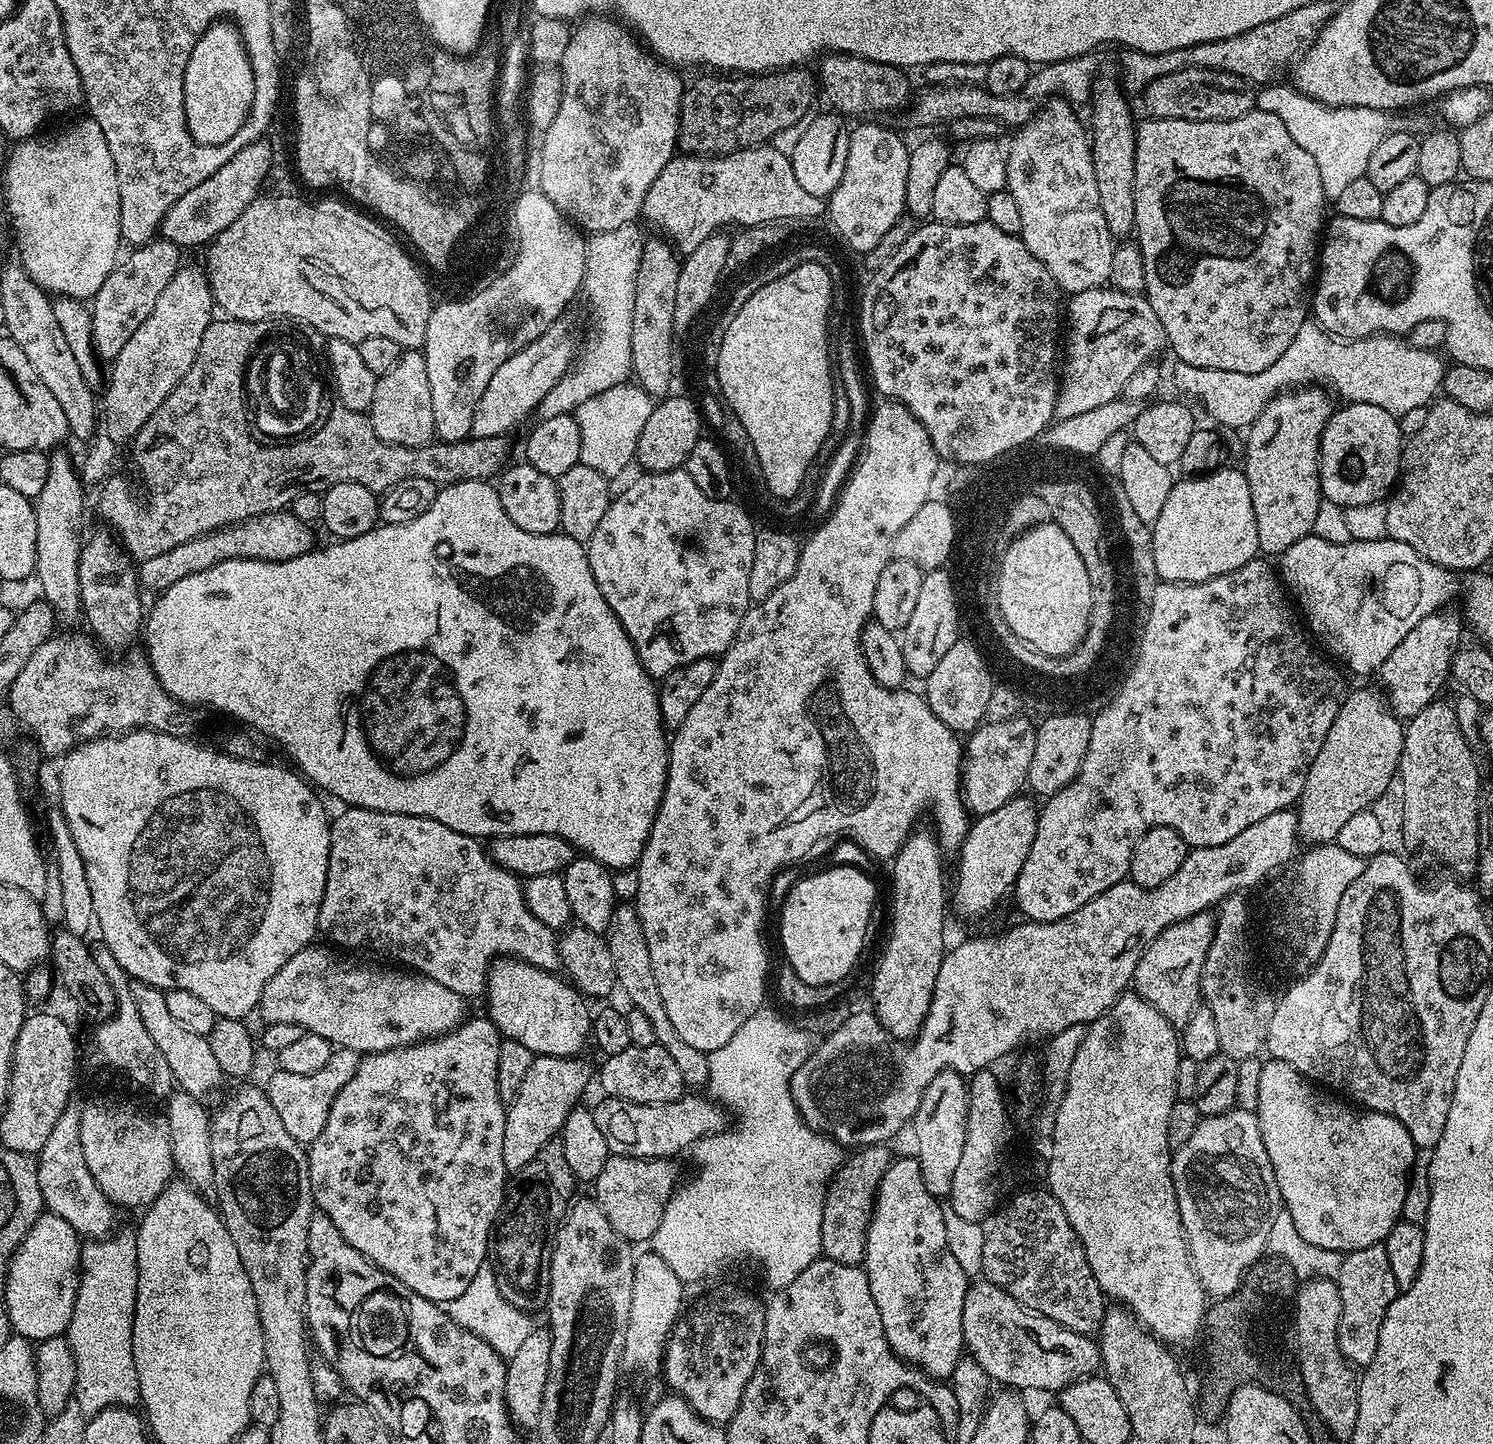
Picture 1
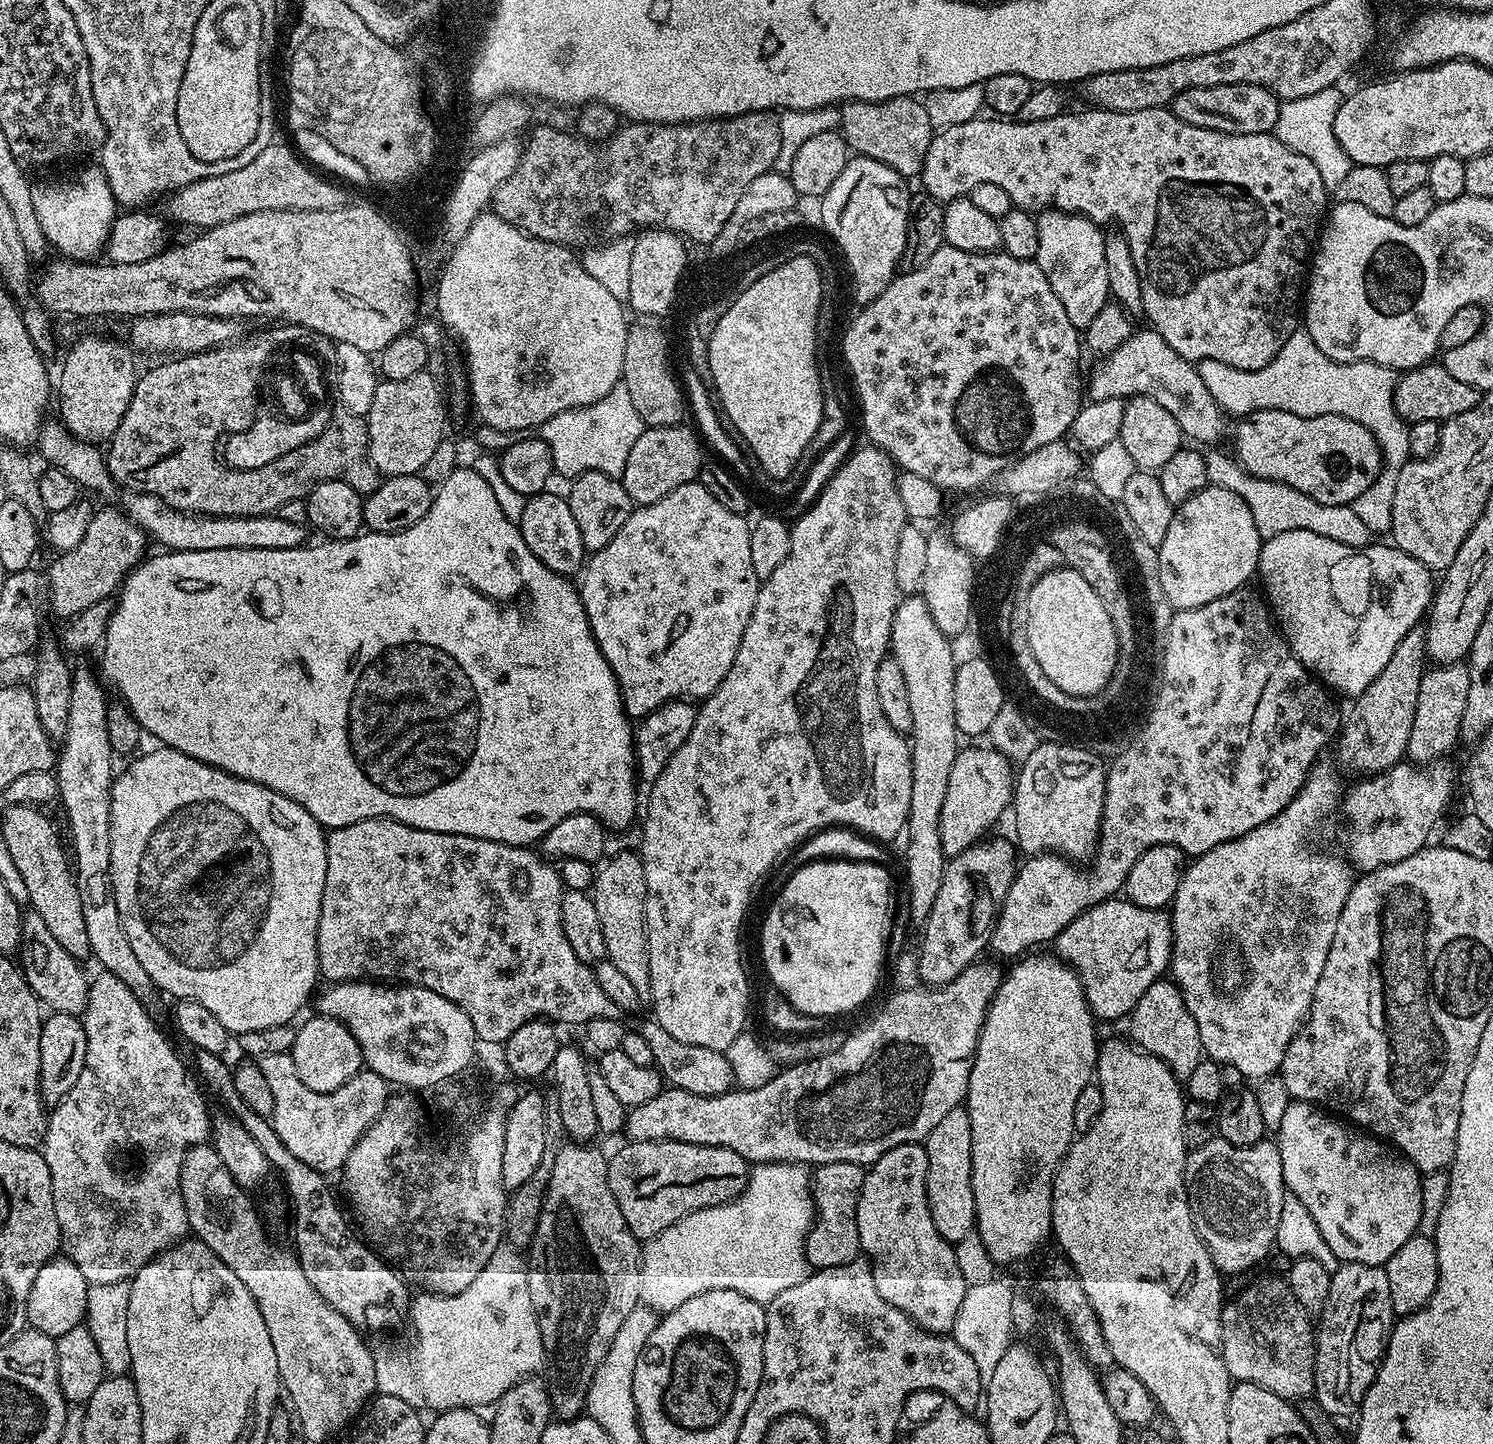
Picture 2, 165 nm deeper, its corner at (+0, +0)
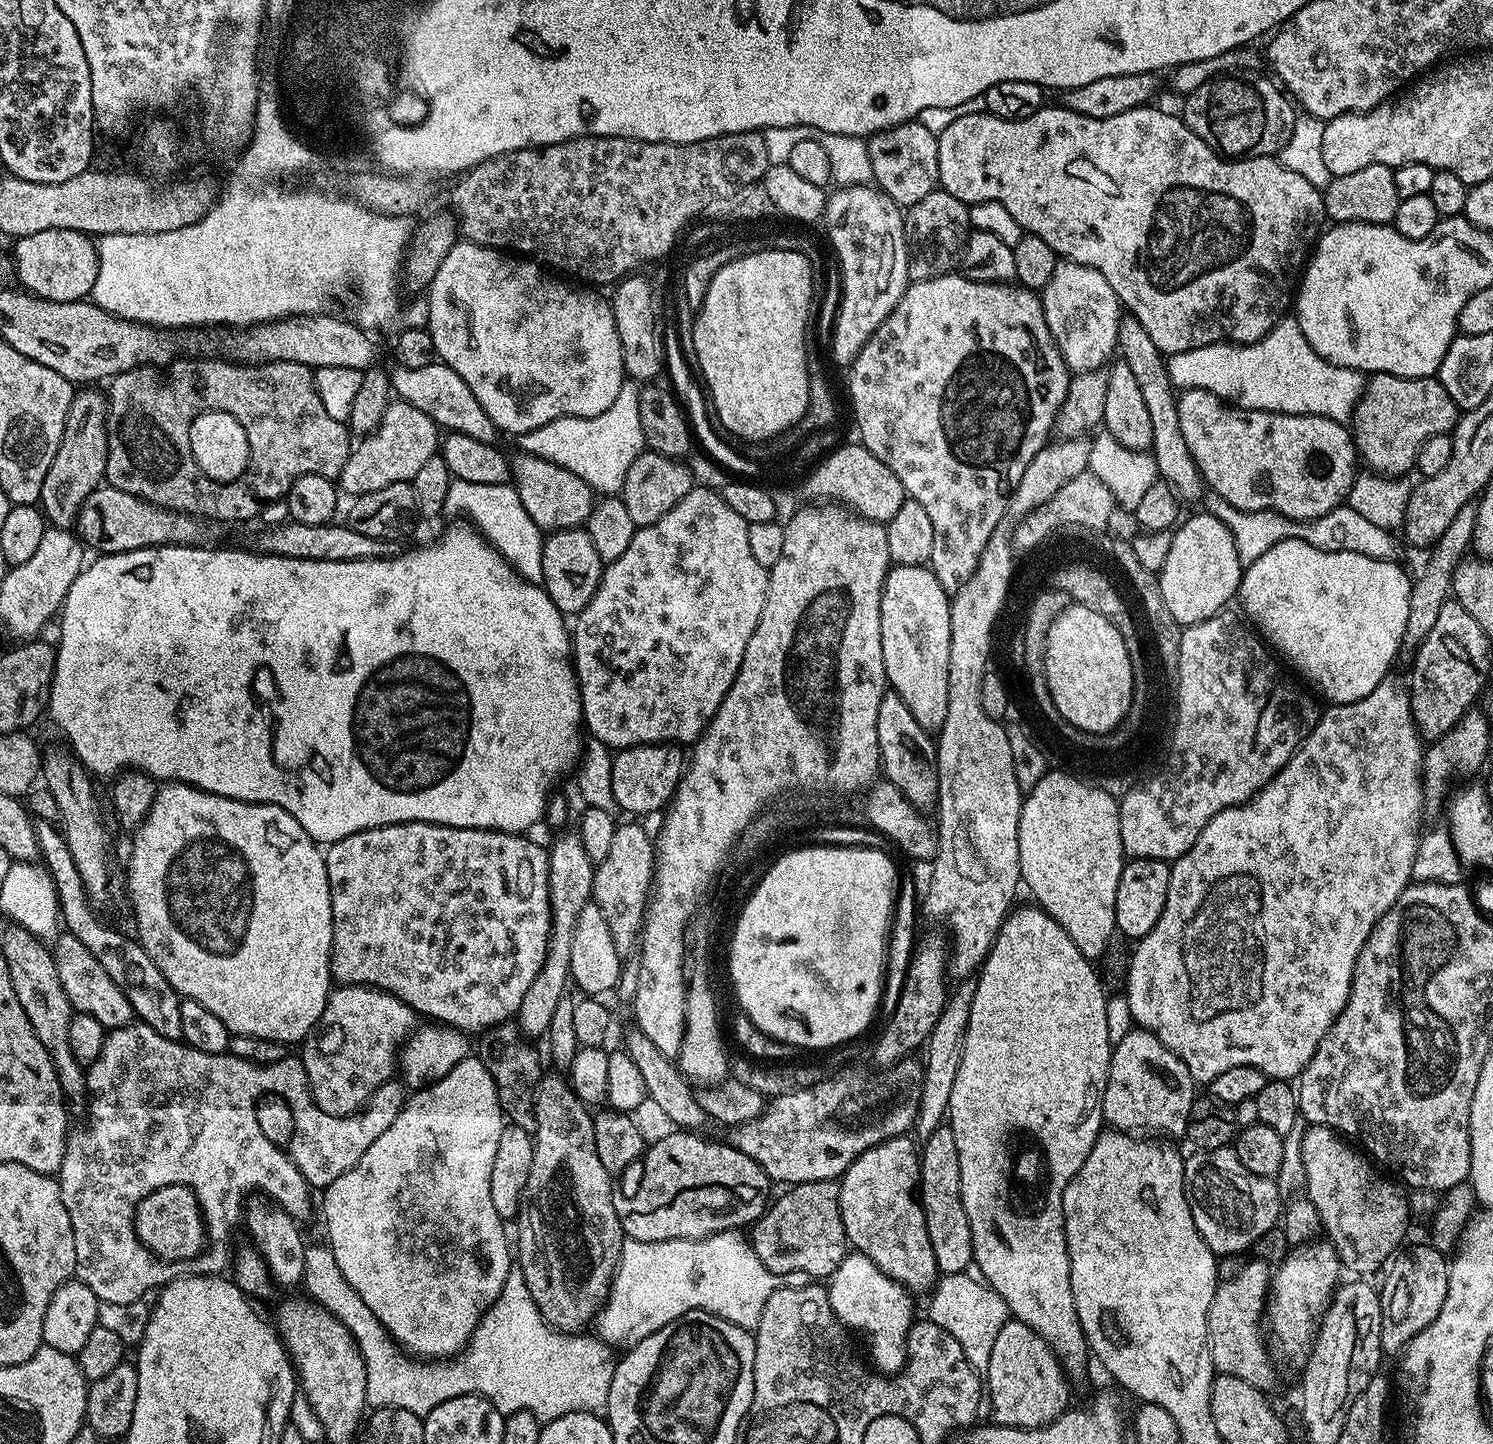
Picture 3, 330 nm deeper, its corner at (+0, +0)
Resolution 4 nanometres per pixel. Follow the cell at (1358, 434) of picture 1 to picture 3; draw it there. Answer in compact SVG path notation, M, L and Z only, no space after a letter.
M1185 388L1179 393L1176 401L1178 406L1178 426L1182 426L1182 434L1186 438L1186 446L1190 446L1190 454L1200 471L1205 485L1218 495L1230 506L1234 506L1239 512L1277 512L1291 520L1317 520L1322 514L1330 514L1330 510L1341 507L1347 501L1352 483L1358 475L1358 453L1356 442L1352 433L1339 420L1331 420L1329 416L1299 416L1298 414L1286 414L1285 412L1259 412L1249 408L1238 408L1214 394L1197 388Z

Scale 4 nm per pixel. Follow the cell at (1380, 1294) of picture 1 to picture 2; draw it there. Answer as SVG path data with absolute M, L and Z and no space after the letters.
M1341 1263L1332 1273L1328 1287L1328 1297L1324 1299L1316 1334L1316 1391L1315 1400L1331 1418L1348 1416L1359 1409L1364 1401L1366 1390L1376 1378L1376 1369L1388 1346L1388 1337L1392 1334L1394 1313L1390 1302L1390 1278L1387 1267L1378 1264Z

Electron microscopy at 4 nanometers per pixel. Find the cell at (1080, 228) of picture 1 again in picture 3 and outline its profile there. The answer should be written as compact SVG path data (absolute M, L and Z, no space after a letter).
M1061 259L1050 276L1050 282L1042 290L1042 299L1046 326L1050 326L1052 340L1058 346L1069 373L1095 372L1113 359L1111 356L1117 351L1122 305L1114 290L1110 290L1110 282L1106 282L1098 270Z

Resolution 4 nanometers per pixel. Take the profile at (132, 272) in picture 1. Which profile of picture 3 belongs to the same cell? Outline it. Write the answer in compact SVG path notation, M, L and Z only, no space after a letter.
M80 390L73 395L70 410L66 414L66 426L62 430L62 442L58 446L58 454L54 454L54 462L50 462L50 470L46 470L46 478L42 482L42 494L39 507L44 513L45 521L54 528L71 529L76 522L82 502L90 498L90 494L101 487L105 479L106 458L108 457L108 402L103 391Z

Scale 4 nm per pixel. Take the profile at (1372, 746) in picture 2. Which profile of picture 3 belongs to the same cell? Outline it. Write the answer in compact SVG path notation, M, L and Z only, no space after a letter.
M1476 504L1462 506L1462 510L1458 510L1458 515L1450 522L1450 526L1446 526L1446 534L1442 534L1442 538L1436 541L1434 547L1427 553L1429 556L1424 569L1414 576L1410 590L1410 615L1406 618L1405 649L1415 650L1420 647L1426 634L1430 634L1431 627L1438 620L1438 610L1452 596L1452 571L1469 555L1475 521Z

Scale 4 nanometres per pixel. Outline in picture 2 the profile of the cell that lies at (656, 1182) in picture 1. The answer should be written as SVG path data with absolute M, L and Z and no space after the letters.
M634 1140L625 1145L611 1153L608 1185L614 1202L618 1202L618 1210L622 1210L622 1218L626 1218L626 1226L641 1242L653 1240L694 1210L738 1198L748 1185L749 1161L729 1148L673 1140Z

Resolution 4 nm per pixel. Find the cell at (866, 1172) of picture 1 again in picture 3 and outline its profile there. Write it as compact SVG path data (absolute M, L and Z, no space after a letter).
M819 1180L794 1184L787 1189L785 1196L777 1195L771 1201L770 1207L755 1224L751 1225L750 1243L754 1254L766 1266L766 1270L776 1273L783 1278L788 1272L805 1272L809 1278L828 1278L832 1271L840 1265L842 1258L850 1251L848 1235L842 1226L840 1213L840 1185L836 1180Z

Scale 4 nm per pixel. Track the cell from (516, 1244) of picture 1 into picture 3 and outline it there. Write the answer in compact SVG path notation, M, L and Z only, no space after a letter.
M512 1022L495 1024L493 1028L483 1033L479 1040L480 1044L476 1050L477 1059L490 1070L498 1094L499 1106L507 1121L533 1131L536 1126L536 1085L544 1074L537 1052L529 1045L531 1043L519 1027Z

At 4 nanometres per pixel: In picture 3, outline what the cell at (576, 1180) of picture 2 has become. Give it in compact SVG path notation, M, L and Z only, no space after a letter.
M552 1070L541 1076L536 1085L536 1126L534 1129L534 1162L530 1162L530 1178L526 1178L526 1190L522 1194L520 1215L515 1221L514 1248L518 1253L518 1267L526 1278L530 1298L550 1327L560 1332L580 1334L595 1321L608 1299L616 1265L620 1263L620 1251L625 1234L620 1225L618 1200L612 1197L613 1177L598 1159L594 1146L594 1116L589 1105L574 1094L571 1083Z

